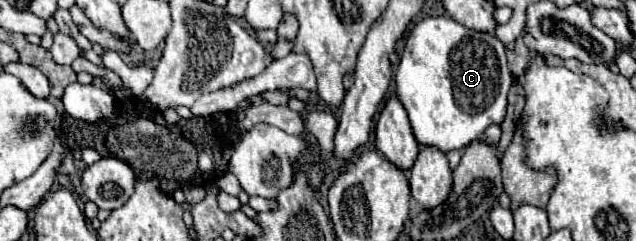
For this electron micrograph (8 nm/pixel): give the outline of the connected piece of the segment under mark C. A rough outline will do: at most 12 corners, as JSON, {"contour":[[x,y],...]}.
{"contour":[[454,18],[406,38],[396,96],[418,144],[464,150],[504,120],[494,34]]}

